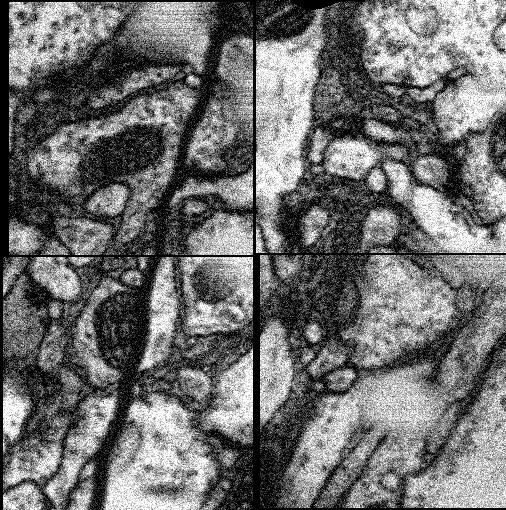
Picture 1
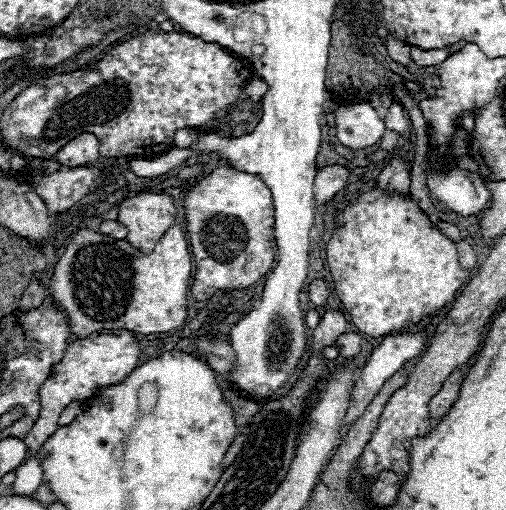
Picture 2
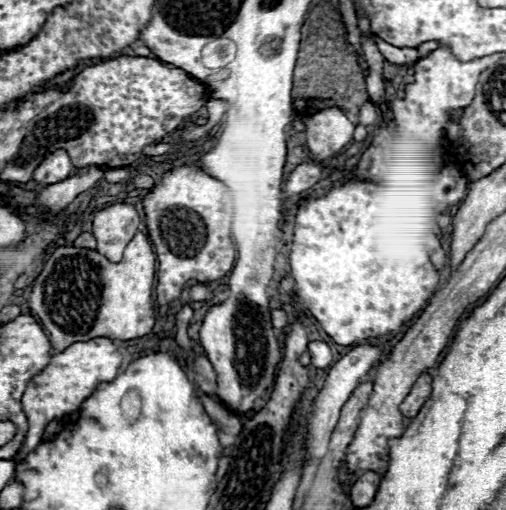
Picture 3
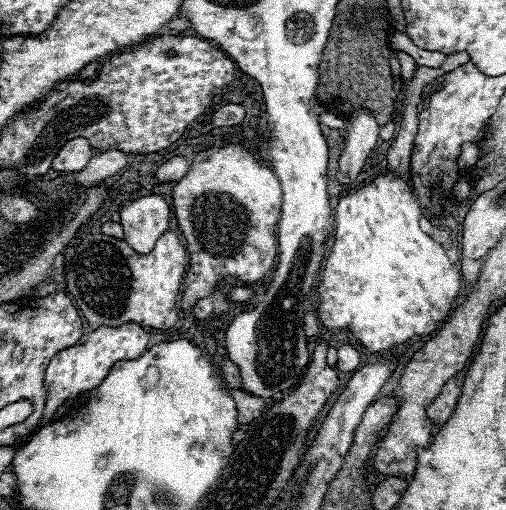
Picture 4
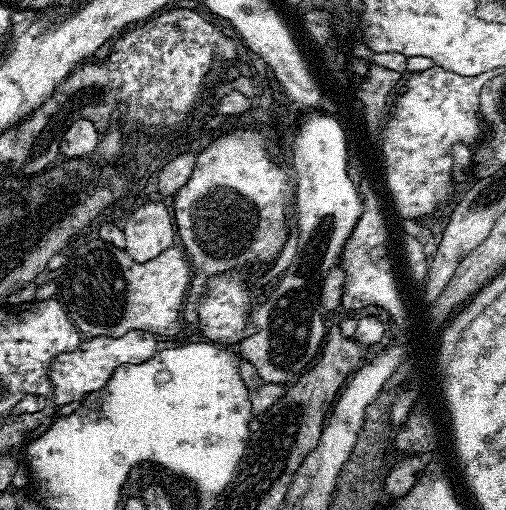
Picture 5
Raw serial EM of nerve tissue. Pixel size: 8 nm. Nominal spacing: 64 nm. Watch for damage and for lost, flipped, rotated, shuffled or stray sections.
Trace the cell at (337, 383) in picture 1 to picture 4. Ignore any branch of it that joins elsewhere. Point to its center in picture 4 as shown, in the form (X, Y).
(349, 359)

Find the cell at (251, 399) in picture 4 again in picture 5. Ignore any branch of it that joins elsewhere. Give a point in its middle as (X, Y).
(262, 399)

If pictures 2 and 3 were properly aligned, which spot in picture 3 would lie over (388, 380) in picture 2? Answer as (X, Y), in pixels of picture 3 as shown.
(358, 386)

